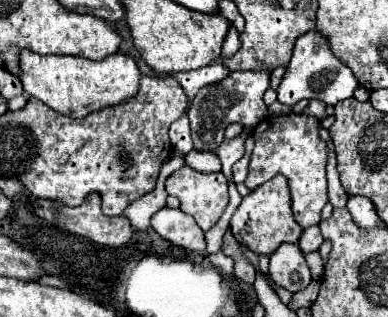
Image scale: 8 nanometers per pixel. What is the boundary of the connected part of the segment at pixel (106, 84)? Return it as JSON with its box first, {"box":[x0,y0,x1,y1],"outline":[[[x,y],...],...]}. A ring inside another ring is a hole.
{"box":[19,50,141,118],"outline":[[[25,50],[19,54],[19,68],[21,68],[19,80],[23,82],[23,90],[31,98],[37,98],[49,108],[57,110],[59,114],[65,114],[71,118],[83,118],[95,110],[101,110],[105,106],[115,106],[115,104],[125,102],[127,98],[133,98],[139,90],[139,78],[141,78],[135,60],[125,54],[113,54],[107,60],[93,62],[93,60],[85,60],[79,56],[41,56],[31,50],[29,52]]]}

